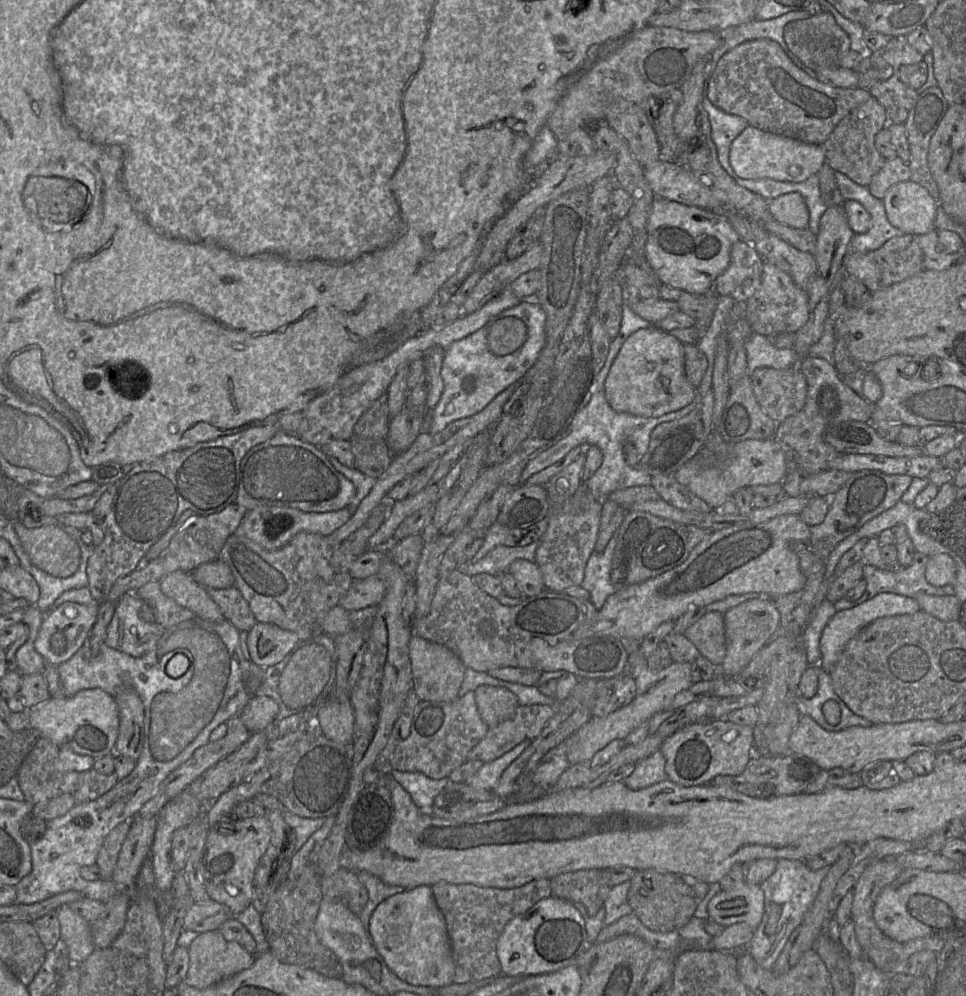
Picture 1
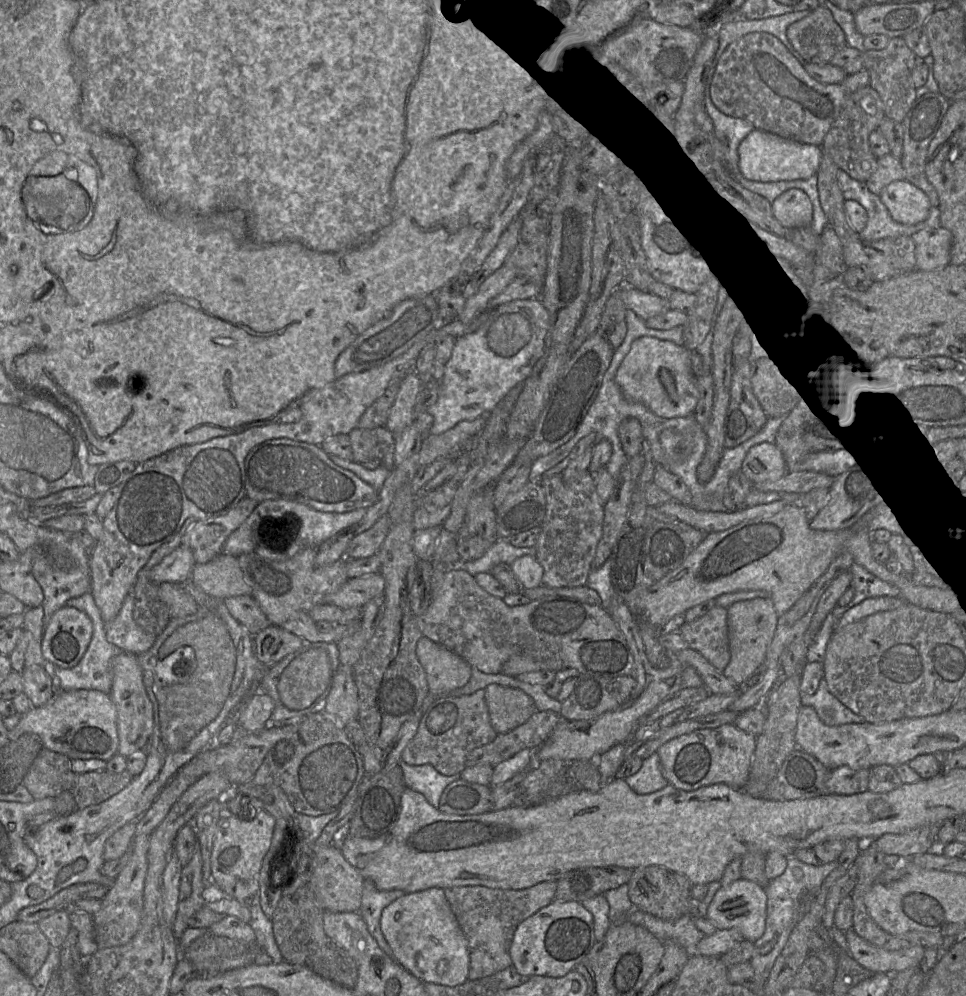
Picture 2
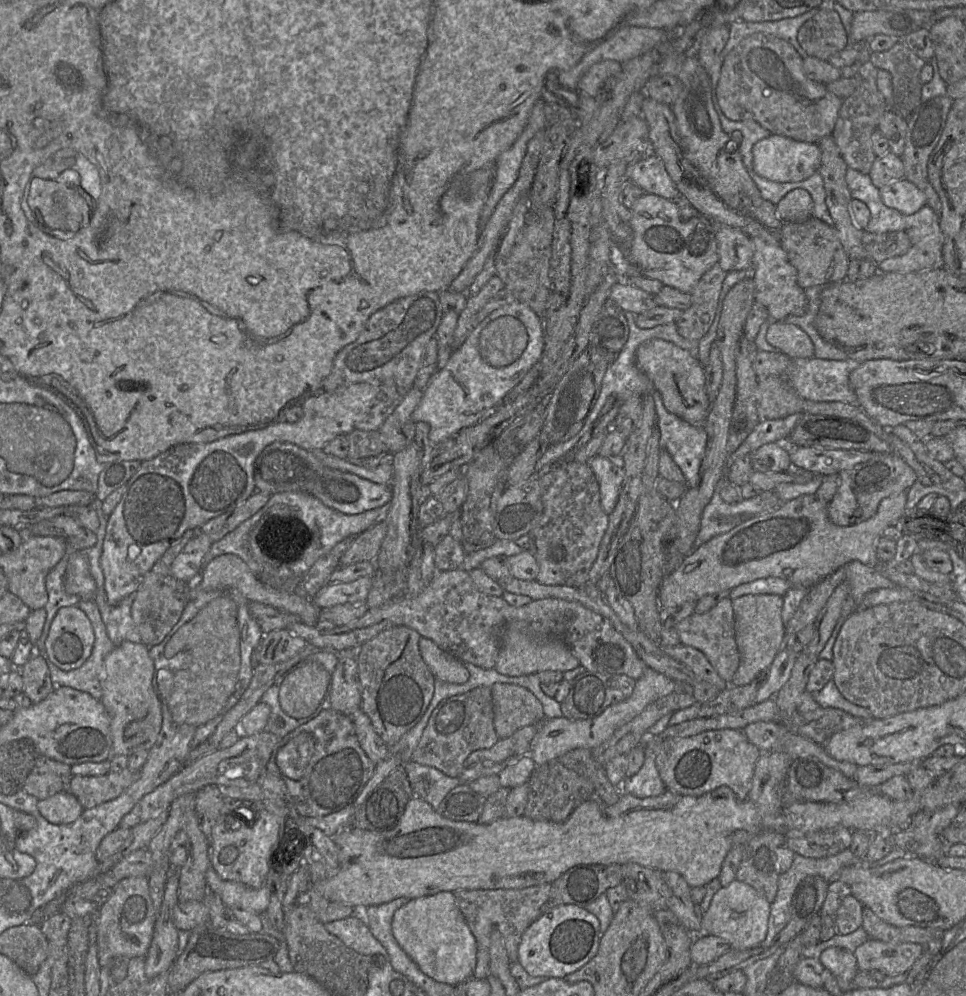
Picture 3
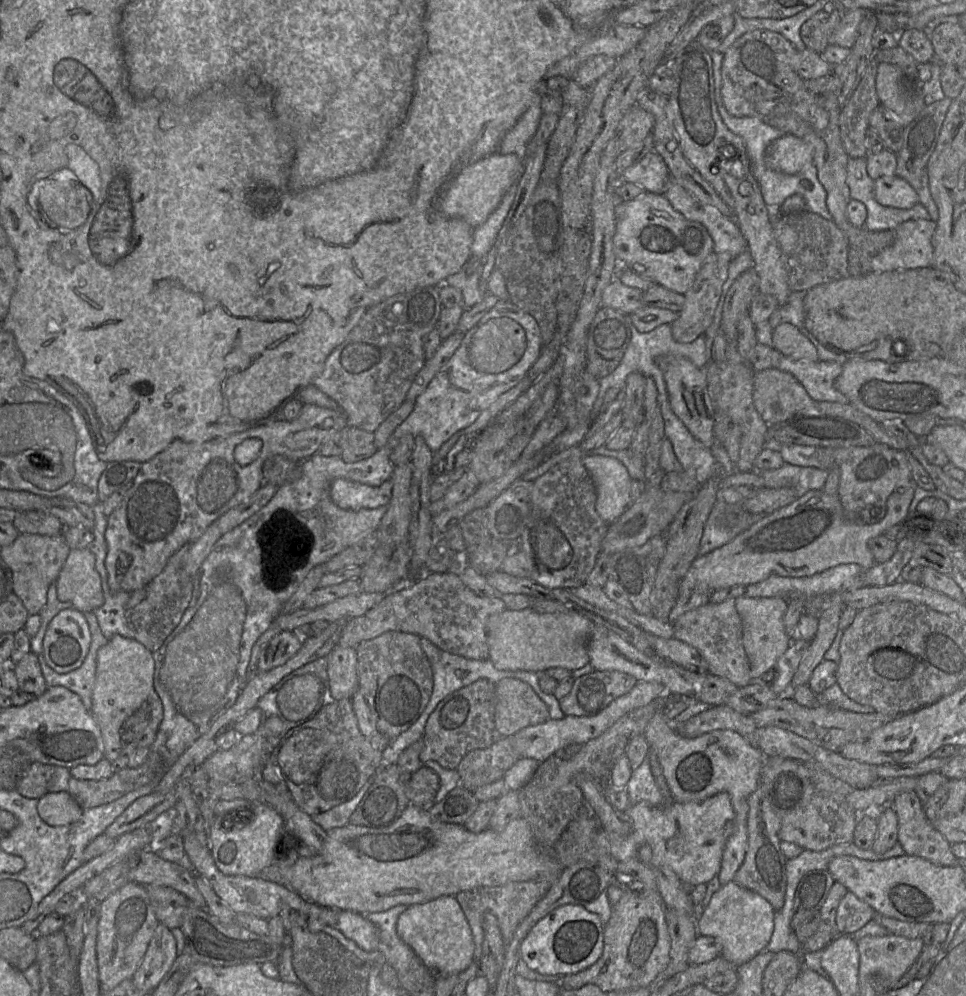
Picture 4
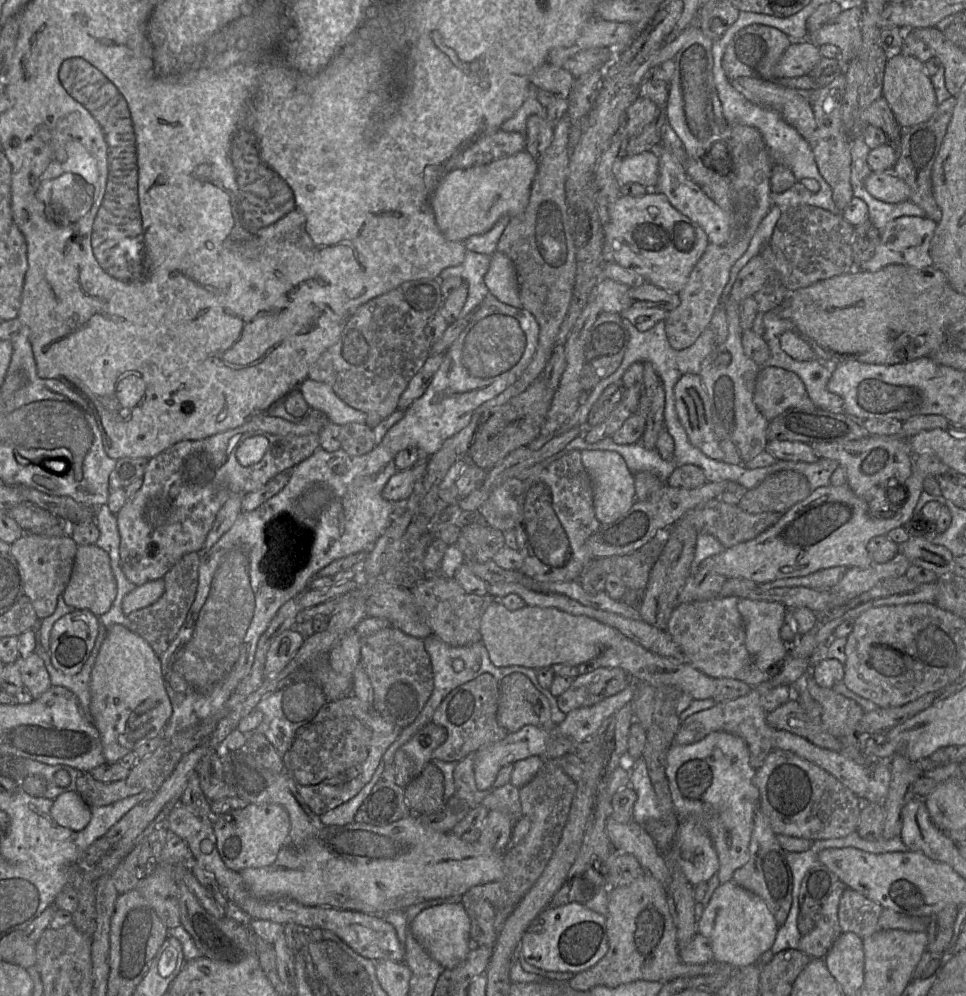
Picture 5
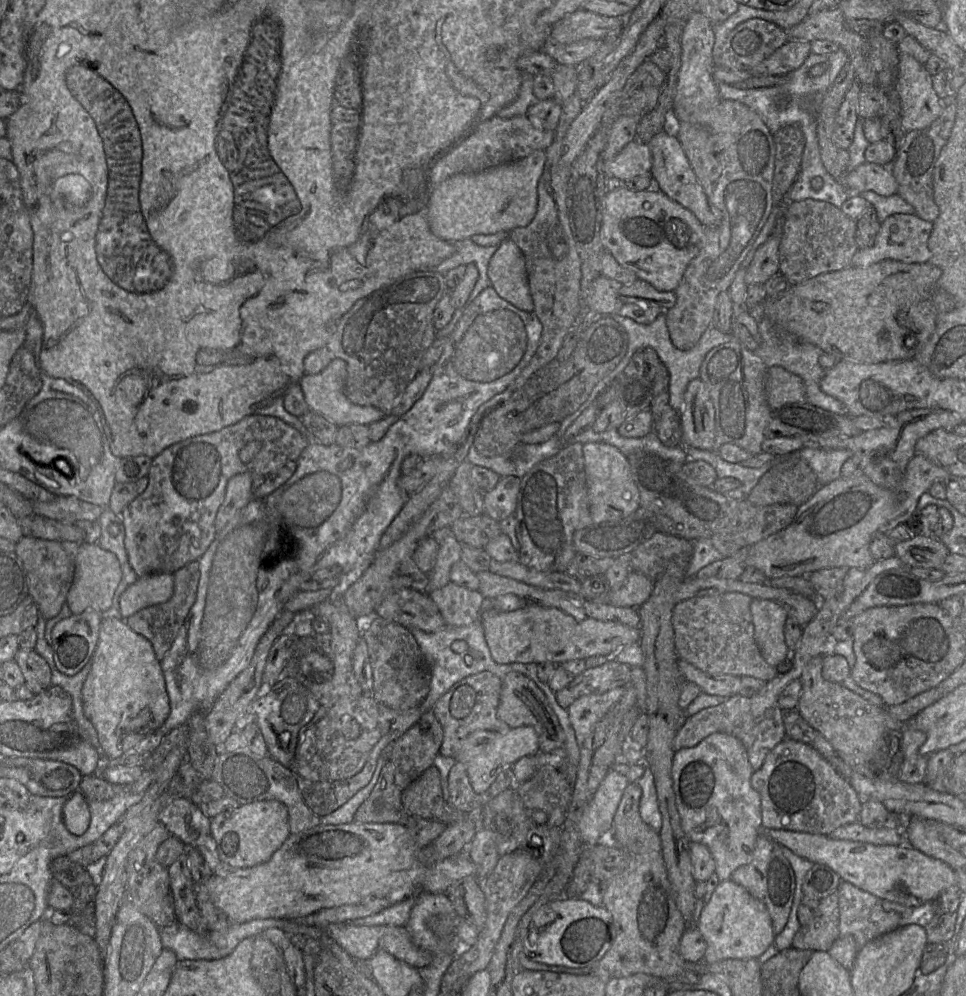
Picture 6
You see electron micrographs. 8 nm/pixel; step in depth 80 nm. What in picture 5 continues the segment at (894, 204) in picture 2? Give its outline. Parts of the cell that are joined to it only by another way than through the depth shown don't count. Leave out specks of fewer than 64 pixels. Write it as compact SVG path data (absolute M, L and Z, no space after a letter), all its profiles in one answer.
M871 172L864 185L874 198L886 203L906 201L910 196L908 185L892 172Z

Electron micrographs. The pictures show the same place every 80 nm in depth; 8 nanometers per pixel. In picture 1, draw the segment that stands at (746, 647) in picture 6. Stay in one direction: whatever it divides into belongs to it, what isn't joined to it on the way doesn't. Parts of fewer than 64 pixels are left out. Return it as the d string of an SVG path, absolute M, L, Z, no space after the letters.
M708 612L684 632L702 657L722 665L726 655L724 614Z

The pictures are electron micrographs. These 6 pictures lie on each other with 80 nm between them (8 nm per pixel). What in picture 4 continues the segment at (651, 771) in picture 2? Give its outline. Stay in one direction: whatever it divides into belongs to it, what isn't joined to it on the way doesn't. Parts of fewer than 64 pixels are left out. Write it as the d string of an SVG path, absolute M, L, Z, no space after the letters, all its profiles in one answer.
M648 757L631 772L625 790L629 796L630 805L641 801L646 801L652 806L663 805L663 797L655 783Z

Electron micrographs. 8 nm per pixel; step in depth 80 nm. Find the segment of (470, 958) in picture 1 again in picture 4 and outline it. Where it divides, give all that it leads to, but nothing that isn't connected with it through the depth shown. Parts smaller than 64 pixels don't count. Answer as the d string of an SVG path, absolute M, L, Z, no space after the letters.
M525 881L510 882L500 886L480 886L459 892L455 897L458 900L472 931L475 948L474 961L479 963L482 957L482 943L484 940L483 916L485 913L490 912L496 916L503 943L508 945L512 940L518 925L526 916L528 916L547 891L547 881Z

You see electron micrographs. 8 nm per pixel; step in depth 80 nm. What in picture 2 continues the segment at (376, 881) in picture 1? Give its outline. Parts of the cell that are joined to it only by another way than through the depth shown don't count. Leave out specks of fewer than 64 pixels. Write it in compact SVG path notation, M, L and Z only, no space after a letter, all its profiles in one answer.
M367 879L364 881L359 913L365 920L368 930L377 944L393 960L395 960L393 952L381 931L380 919L384 908L404 894L405 892L402 890L382 891L372 881Z

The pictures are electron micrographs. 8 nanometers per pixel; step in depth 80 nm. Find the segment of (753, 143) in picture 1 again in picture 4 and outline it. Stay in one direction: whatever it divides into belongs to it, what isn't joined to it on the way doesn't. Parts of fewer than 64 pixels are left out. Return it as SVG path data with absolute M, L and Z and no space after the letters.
M791 134L776 139L765 150L767 167L787 175L798 174L813 159L813 147Z

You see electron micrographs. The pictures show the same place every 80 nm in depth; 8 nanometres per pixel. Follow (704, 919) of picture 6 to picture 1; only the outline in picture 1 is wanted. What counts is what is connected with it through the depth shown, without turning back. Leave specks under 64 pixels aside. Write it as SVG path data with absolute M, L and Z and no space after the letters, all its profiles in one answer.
M745 882L740 887L721 891L715 895L709 901L707 911L709 919L725 928L744 922L755 931L761 923L764 912L764 892L760 885Z

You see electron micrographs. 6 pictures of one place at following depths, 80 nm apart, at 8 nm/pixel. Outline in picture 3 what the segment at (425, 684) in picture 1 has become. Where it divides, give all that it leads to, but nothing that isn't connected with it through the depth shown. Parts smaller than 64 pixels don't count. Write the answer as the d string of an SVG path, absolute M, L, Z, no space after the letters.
M420 637L419 651L436 679L454 684L468 681L470 673L464 662L443 650L431 639Z

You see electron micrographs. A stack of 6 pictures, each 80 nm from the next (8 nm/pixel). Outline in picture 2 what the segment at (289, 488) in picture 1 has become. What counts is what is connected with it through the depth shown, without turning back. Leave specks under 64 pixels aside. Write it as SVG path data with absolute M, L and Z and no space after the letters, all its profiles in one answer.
M275 438L255 446L245 459L246 498L258 503L288 500L323 512L344 513L373 505L378 490L353 472L334 464L321 446Z

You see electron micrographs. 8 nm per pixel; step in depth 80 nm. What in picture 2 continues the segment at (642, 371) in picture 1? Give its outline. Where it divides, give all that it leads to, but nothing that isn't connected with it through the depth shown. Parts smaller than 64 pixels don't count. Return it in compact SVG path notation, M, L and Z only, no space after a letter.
M651 336L635 339L615 375L625 398L642 403L660 417L692 415L699 400L697 378L691 368L691 351L684 345Z

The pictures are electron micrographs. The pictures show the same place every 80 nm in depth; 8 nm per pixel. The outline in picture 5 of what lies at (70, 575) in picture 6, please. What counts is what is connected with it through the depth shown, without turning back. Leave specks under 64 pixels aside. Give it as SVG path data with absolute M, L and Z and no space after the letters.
M24 533L10 545L9 553L22 571L24 593L30 599L39 620L52 615L69 583L79 546L70 535L44 536L35 533Z

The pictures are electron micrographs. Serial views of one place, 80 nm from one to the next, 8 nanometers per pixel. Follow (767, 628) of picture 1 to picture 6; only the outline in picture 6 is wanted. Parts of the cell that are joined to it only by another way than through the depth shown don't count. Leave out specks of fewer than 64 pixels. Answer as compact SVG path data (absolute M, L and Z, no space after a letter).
M753 598L750 611L761 655L769 665L776 667L791 655L784 637L788 614L779 602L759 598Z

